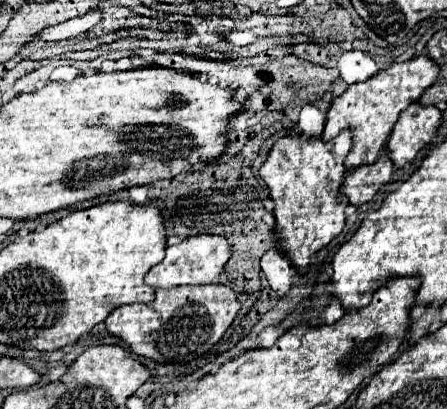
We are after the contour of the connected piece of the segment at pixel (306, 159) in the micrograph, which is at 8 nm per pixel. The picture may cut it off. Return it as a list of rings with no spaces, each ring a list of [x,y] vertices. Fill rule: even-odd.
[[[342,130],[336,138],[324,142],[320,136],[316,138],[306,138],[300,134],[288,134],[276,140],[276,144],[272,146],[272,150],[268,152],[266,162],[260,166],[260,176],[266,182],[266,186],[270,188],[270,198],[274,200],[274,218],[276,218],[276,230],[282,244],[284,254],[292,260],[292,264],[296,268],[302,268],[300,272],[306,272],[304,268],[308,268],[310,264],[310,256],[316,254],[320,248],[324,248],[326,244],[330,244],[330,240],[334,240],[346,222],[346,206],[348,206],[348,198],[340,192],[342,186],[342,178],[344,178],[344,158],[348,154],[352,146],[352,132],[350,130]]]

